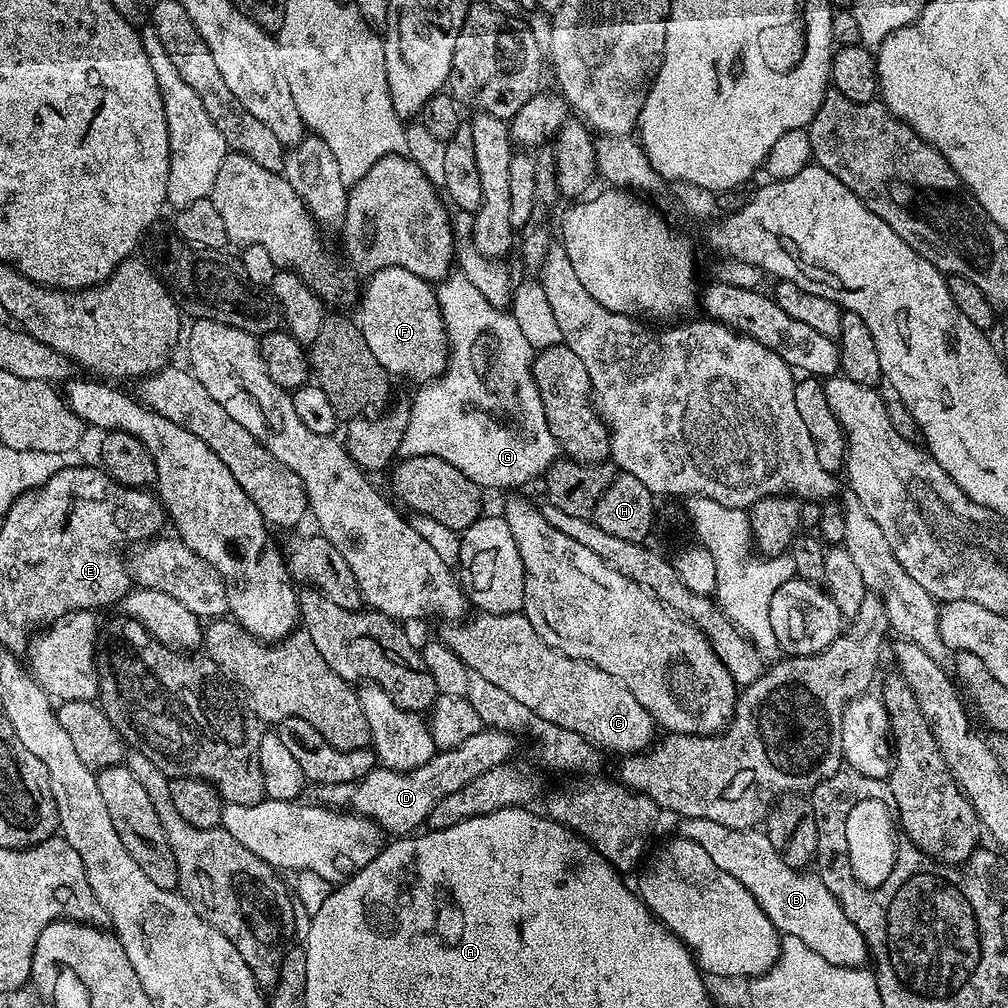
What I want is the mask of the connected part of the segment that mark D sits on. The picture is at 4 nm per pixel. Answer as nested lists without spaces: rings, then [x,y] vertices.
[[[485,727],[478,734],[466,738],[466,742],[453,748],[437,751],[432,760],[408,772],[396,772],[394,769],[377,766],[368,777],[360,781],[358,787],[353,791],[351,807],[361,816],[372,817],[389,837],[403,838],[415,833],[419,829],[416,827],[427,821],[430,810],[434,810],[434,806],[438,802],[442,802],[442,798],[446,798],[446,794],[454,794],[454,790],[462,790],[462,786],[466,786],[466,782],[474,782],[474,778],[478,778],[478,774],[486,774],[486,770],[494,770],[494,766],[509,763],[513,759],[512,751],[516,748],[516,744],[512,740],[515,739],[511,732]]]

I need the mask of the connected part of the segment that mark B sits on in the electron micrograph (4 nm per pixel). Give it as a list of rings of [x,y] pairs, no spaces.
[[[706,818],[684,820],[681,825],[678,830],[679,835],[700,843],[702,849],[710,854],[719,869],[736,878],[757,900],[779,933],[802,938],[802,942],[806,942],[806,946],[810,946],[810,950],[814,950],[814,954],[822,954],[822,958],[826,958],[826,962],[837,964],[843,968],[858,968],[869,963],[870,957],[866,942],[862,938],[858,926],[854,926],[854,922],[850,922],[850,918],[846,916],[846,910],[842,910],[838,898],[834,898],[834,894],[830,894],[830,890],[826,890],[826,886],[816,874],[803,876],[805,874],[803,871],[794,869],[784,862],[780,857],[780,852],[771,846],[770,838],[765,836],[763,831],[734,830],[726,826],[718,826],[718,822],[710,822]]]

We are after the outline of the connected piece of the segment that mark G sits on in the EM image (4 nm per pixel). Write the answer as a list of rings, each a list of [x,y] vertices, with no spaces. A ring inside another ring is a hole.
[[[460,270],[453,271],[444,277],[442,283],[435,289],[437,301],[440,303],[441,316],[445,322],[445,330],[448,332],[448,342],[450,345],[450,355],[448,358],[447,371],[427,383],[421,383],[416,388],[416,397],[410,400],[410,422],[406,424],[406,434],[402,438],[401,453],[405,457],[410,456],[437,456],[450,466],[458,466],[466,478],[470,478],[474,483],[481,486],[487,484],[528,484],[532,479],[543,477],[549,466],[558,459],[558,445],[554,434],[550,434],[550,426],[546,422],[546,414],[542,410],[542,398],[538,394],[538,386],[534,382],[532,373],[532,358],[534,349],[526,342],[525,335],[522,334],[521,327],[515,322],[511,311],[503,308],[495,308],[482,296],[481,291],[469,282]]]

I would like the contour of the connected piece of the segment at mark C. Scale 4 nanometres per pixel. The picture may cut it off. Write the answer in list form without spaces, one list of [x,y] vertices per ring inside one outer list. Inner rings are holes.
[[[523,611],[510,614],[476,614],[463,622],[448,622],[438,633],[440,643],[445,644],[454,654],[464,660],[464,664],[473,672],[497,683],[515,700],[528,706],[530,710],[554,726],[565,727],[589,740],[600,750],[609,748],[619,754],[639,754],[651,749],[657,739],[658,725],[647,710],[634,698],[634,694],[618,678],[606,674],[598,666],[585,660],[575,660],[558,650],[551,648],[530,626]]]

